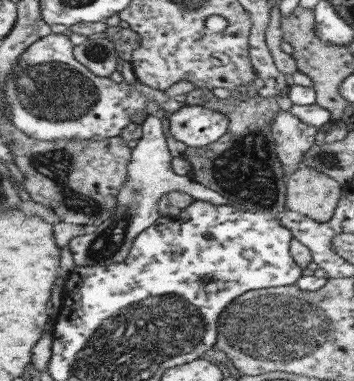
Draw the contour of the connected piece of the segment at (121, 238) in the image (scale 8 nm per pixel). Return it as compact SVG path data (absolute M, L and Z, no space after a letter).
M153 115L146 117L142 123L142 136L133 149L134 157L129 163L129 178L121 187L117 197L117 213L97 226L95 232L75 237L68 243L68 249L72 250L75 257L75 266L88 267L94 264L105 266L106 264L122 263L130 255L134 240L138 235L162 217L159 210L160 200L173 191L187 193L195 200L205 201L212 205L232 204L237 207L236 204L224 199L215 191L196 183L191 174L185 176L174 173L172 155L166 146L164 123L159 117Z

